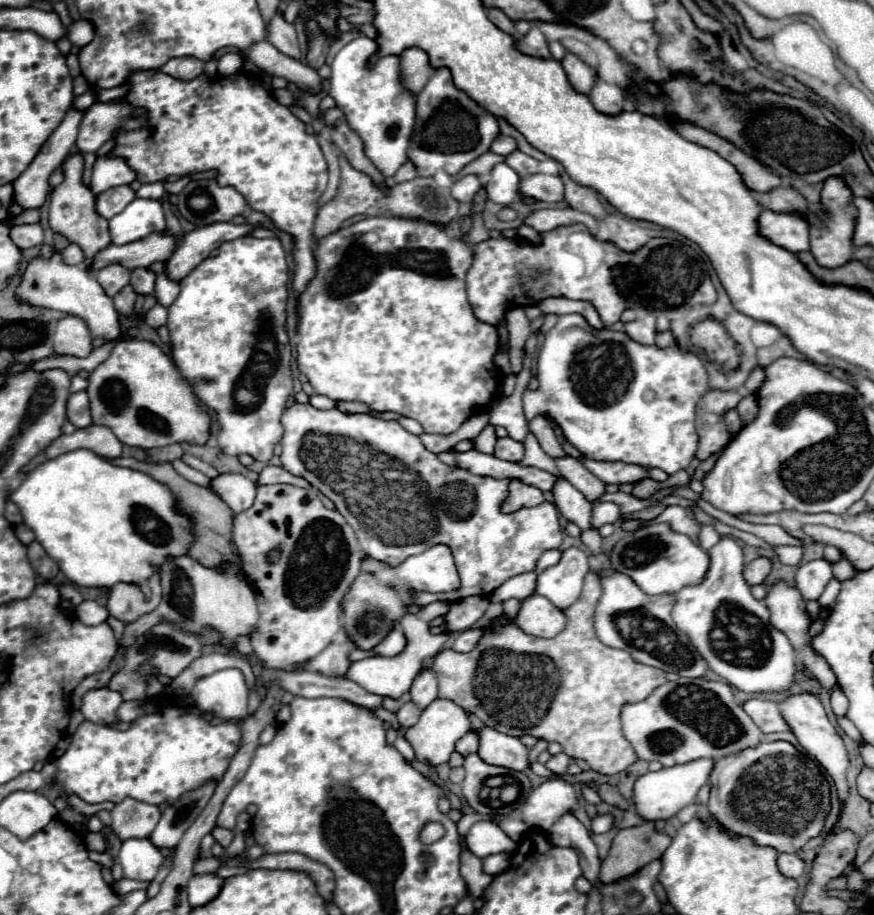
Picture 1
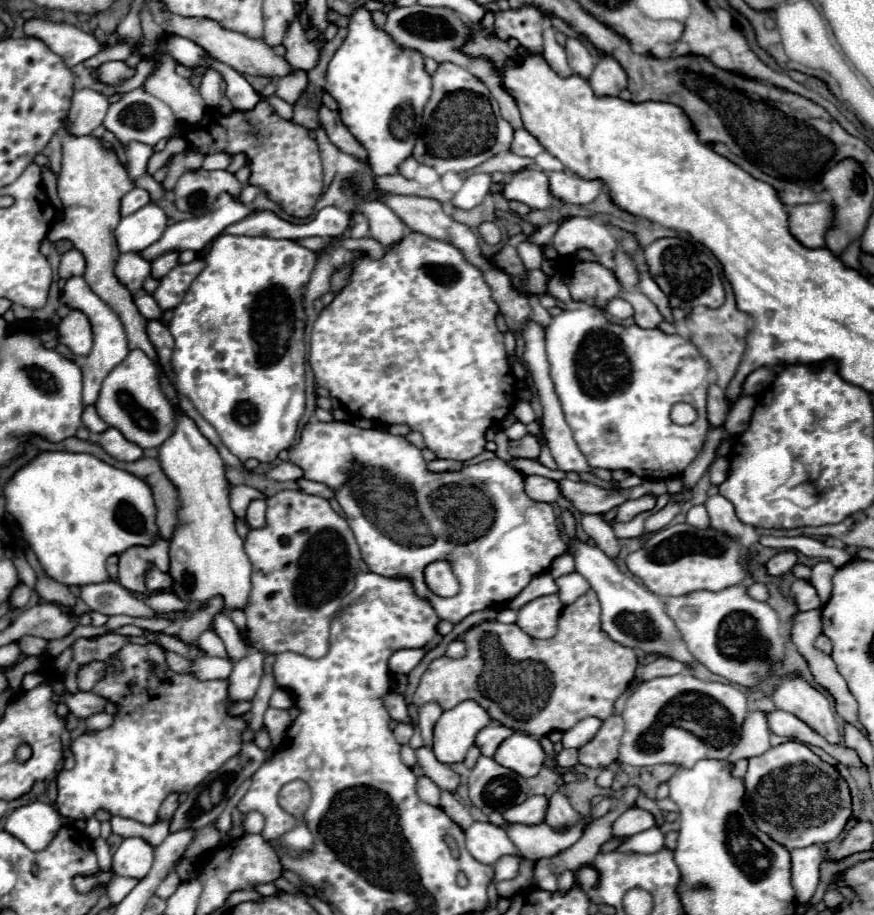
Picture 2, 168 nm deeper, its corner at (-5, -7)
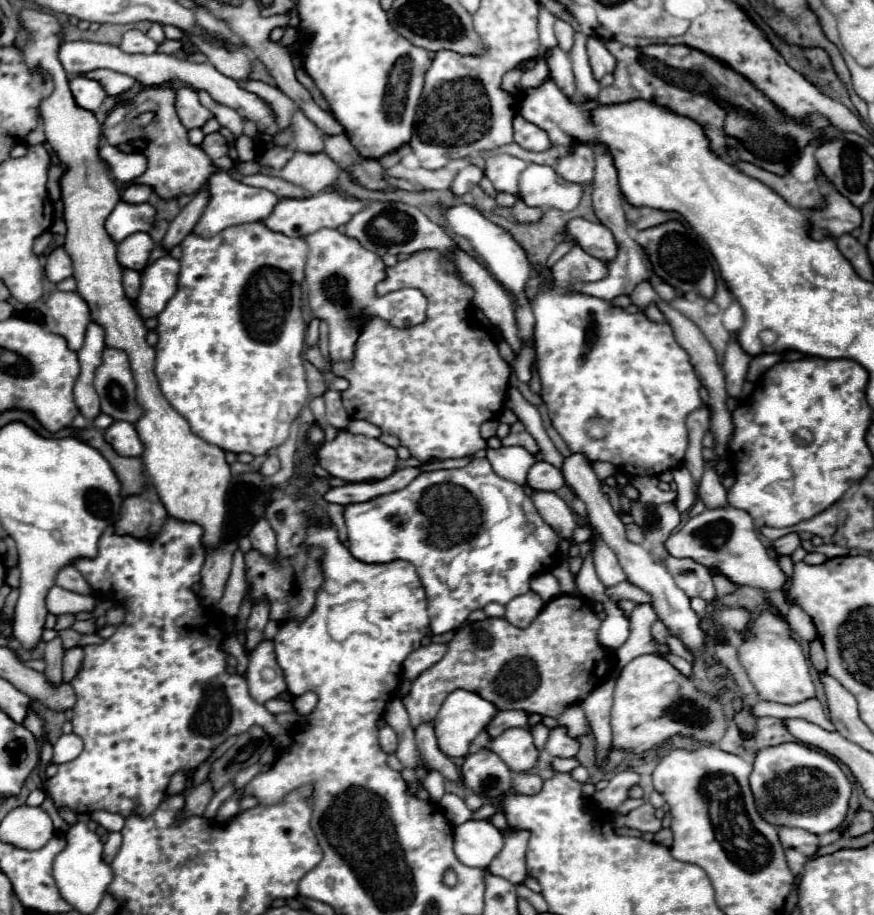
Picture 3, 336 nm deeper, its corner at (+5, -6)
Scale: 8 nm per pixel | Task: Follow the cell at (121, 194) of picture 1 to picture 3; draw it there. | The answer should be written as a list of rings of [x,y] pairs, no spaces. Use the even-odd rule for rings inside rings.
[[[133,183],[129,189],[125,189],[121,199],[127,201],[127,203],[145,203],[145,201],[149,201],[151,193],[153,193],[151,187],[141,185],[141,183]]]

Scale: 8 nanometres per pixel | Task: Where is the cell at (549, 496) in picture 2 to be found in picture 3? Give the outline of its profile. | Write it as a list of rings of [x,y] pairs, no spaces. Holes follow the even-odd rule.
[[[535,461],[535,465],[529,469],[527,483],[531,489],[537,489],[537,491],[557,491],[565,485],[565,479],[561,471],[551,463]]]

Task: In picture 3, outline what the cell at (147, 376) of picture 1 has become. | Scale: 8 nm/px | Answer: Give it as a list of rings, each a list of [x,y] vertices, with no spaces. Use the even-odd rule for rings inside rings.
[[[105,347],[101,359],[93,381],[101,397],[101,411],[115,421],[135,423],[141,417],[141,407],[135,399],[135,381],[125,351]]]

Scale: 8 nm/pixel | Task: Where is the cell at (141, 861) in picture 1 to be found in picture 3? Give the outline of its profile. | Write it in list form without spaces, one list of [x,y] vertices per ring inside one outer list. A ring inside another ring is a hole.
[[[109,833],[107,841],[105,841],[105,845],[103,845],[103,855],[105,855],[105,861],[107,861],[107,863],[111,863],[111,861],[115,859],[119,847],[121,847],[121,835],[119,835],[119,833]]]

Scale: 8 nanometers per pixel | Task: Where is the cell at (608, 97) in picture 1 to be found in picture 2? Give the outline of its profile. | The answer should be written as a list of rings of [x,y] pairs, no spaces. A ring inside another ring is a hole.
[[[599,56],[589,84],[597,96],[619,96],[627,88],[627,74],[611,56]]]

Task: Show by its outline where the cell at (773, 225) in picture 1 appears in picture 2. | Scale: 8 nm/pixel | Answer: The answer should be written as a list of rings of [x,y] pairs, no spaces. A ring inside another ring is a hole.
[[[829,202],[799,204],[787,210],[789,214],[789,232],[805,248],[823,248],[823,234],[833,222],[833,208]]]

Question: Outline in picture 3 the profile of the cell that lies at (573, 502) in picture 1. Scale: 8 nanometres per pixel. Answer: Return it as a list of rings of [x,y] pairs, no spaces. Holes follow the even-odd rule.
[[[593,531],[593,543],[595,543],[595,549],[593,549],[595,571],[597,571],[597,577],[601,579],[601,583],[609,587],[609,585],[617,585],[617,583],[625,581],[625,573],[621,571],[621,565],[617,563],[615,553],[609,547],[605,547],[605,543],[597,535],[597,531]]]

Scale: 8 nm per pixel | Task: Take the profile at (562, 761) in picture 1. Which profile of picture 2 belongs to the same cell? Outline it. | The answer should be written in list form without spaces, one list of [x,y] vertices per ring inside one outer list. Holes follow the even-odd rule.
[[[571,748],[571,750],[561,750],[557,754],[557,764],[561,768],[573,768],[577,764],[577,750]]]

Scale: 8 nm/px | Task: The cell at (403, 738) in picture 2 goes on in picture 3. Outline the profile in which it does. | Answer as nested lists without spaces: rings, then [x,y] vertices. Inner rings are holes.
[[[383,725],[379,729],[379,745],[385,753],[395,753],[397,749],[397,733],[393,731],[393,727],[389,725]]]

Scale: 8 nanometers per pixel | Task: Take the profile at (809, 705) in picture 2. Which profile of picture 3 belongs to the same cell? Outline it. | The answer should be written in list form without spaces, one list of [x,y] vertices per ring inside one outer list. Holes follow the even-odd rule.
[[[773,607],[763,609],[757,617],[753,617],[749,625],[751,637],[743,639],[739,645],[739,663],[747,671],[751,683],[761,695],[763,701],[775,701],[785,705],[795,705],[805,699],[815,697],[815,685],[809,675],[809,665],[801,645],[791,637],[791,629],[783,615],[779,615]]]

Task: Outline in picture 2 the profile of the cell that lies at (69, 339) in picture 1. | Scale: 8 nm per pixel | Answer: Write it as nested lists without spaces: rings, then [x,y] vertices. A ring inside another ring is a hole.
[[[69,312],[69,316],[59,326],[59,342],[65,344],[77,356],[87,356],[91,352],[91,324],[83,312]]]

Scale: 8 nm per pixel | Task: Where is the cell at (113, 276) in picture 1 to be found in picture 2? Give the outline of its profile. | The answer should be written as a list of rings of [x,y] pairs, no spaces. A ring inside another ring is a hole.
[[[127,252],[119,256],[115,276],[131,294],[137,294],[143,286],[143,280],[149,276],[149,270],[151,264],[147,260],[143,260],[137,252]]]

